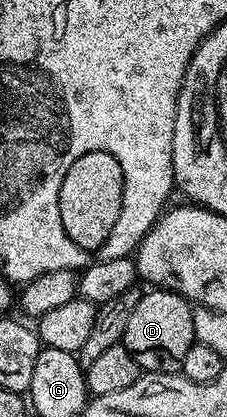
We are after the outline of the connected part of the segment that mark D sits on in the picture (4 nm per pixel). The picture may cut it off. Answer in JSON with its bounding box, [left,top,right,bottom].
[123,289,195,375]

